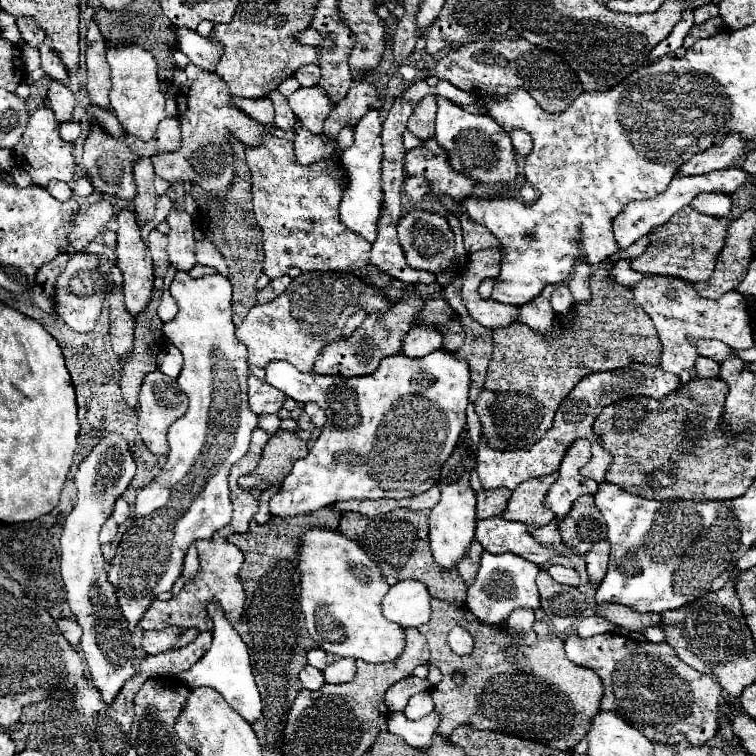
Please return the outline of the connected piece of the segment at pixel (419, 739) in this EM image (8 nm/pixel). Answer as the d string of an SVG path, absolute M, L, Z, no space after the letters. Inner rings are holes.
M433 710L419 720L405 718L403 712L393 712L387 718L387 730L405 738L405 742L413 748L427 748L433 740L433 734L439 726L439 712Z

